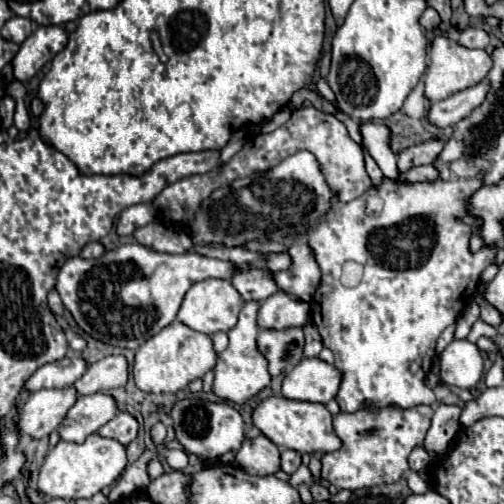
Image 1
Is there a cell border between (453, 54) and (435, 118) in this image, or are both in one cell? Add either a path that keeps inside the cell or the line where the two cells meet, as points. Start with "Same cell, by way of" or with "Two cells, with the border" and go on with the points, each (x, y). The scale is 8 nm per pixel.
Two cells, with the border (431, 103), (447, 99), (447, 97), (463, 91), (463, 89), (474, 87), (485, 80)

